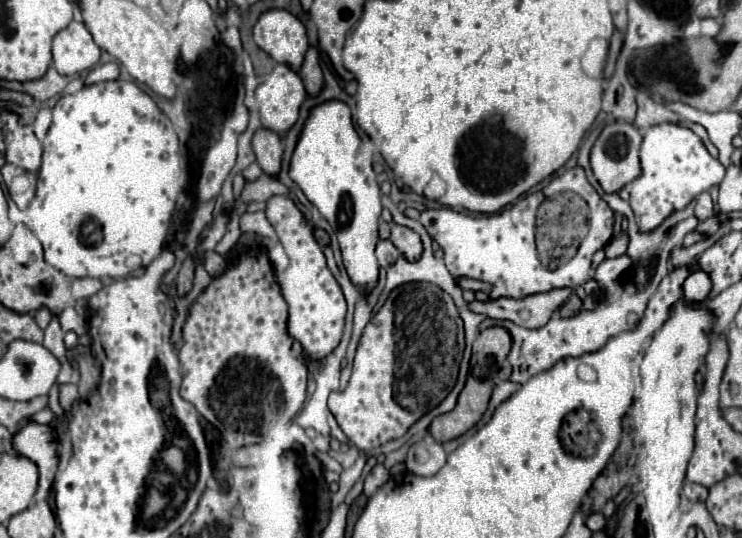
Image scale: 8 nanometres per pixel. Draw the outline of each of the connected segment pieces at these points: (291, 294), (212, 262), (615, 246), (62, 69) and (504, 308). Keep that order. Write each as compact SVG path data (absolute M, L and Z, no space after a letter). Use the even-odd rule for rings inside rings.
M271 197L265 209L267 221L273 225L277 233L277 248L268 249L267 253L273 265L275 276L281 293L289 305L289 335L303 345L303 359L323 359L331 353L341 339L343 325L345 325L345 297L327 269L325 255L315 241L313 227L303 215L303 211L295 205L291 197Z
M214 251L205 253L204 268L211 277L217 277L225 271L225 258Z
M621 231L619 235L615 235L607 245L605 245L605 255L607 257L621 257L625 255L625 249L629 245L629 237L625 231Z
M71 21L53 39L53 67L61 75L77 75L99 63L101 49L81 21Z
M553 289L547 293L537 293L523 297L519 301L515 299L495 299L495 301L473 301L471 311L483 313L491 319L501 319L501 321L513 321L515 325L527 327L527 329L539 329L557 313L563 303L569 299L571 289Z

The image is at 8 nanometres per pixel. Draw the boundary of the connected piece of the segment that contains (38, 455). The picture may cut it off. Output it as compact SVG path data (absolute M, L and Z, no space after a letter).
M21 421L21 427L17 435L13 437L13 447L19 455L29 457L39 467L39 491L37 501L49 497L51 483L57 475L57 451L59 443L55 439L55 433L47 425L37 425L29 421Z

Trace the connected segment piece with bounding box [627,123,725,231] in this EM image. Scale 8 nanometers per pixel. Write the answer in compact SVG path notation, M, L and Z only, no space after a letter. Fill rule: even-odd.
M661 123L649 127L641 143L641 177L627 185L631 193L629 205L635 211L641 231L655 229L673 211L683 209L701 191L719 185L725 175L725 167L707 153L701 139L687 127L675 123Z

